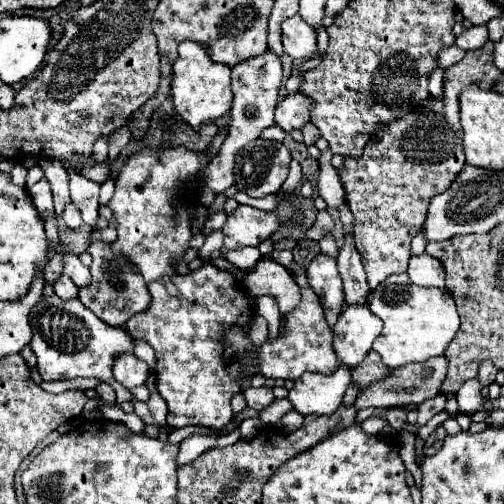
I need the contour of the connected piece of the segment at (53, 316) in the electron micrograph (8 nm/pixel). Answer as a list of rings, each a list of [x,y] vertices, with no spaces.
[[[56,294],[50,298],[42,298],[30,314],[30,326],[32,326],[32,342],[30,348],[36,354],[36,368],[42,376],[42,380],[72,380],[72,378],[98,378],[108,382],[116,392],[116,405],[130,401],[134,404],[134,412],[146,422],[160,430],[174,430],[168,424],[158,424],[146,402],[136,402],[131,392],[118,384],[112,376],[112,364],[118,354],[132,352],[132,338],[122,330],[108,326],[102,322],[92,310],[88,310],[78,298],[72,300],[60,300]]]

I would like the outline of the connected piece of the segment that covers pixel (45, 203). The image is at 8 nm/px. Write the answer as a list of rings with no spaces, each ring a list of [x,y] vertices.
[[[42,178],[38,184],[34,184],[34,188],[30,188],[32,200],[40,212],[42,218],[46,218],[48,214],[54,214],[54,206],[52,206],[52,190],[46,178]]]

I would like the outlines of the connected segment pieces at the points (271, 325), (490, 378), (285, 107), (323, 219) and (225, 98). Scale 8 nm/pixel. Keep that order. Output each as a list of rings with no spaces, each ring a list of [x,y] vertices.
[[[260,296],[256,298],[256,312],[266,318],[268,322],[268,337],[267,339],[272,341],[276,334],[278,334],[278,326],[280,326],[280,310],[278,310],[278,304],[272,296]]]
[[[482,362],[476,378],[480,380],[480,386],[482,386],[482,388],[486,388],[488,384],[492,384],[492,382],[494,382],[494,378],[496,378],[496,370],[494,370],[492,362]]]
[[[300,92],[282,98],[276,106],[276,126],[282,126],[286,132],[294,130],[294,126],[304,126],[310,120],[310,104],[312,100]]]
[[[320,210],[318,216],[316,216],[314,226],[306,232],[306,236],[308,236],[310,240],[314,240],[314,242],[320,242],[324,236],[330,236],[332,230],[334,230],[334,220],[332,220],[332,216],[330,216],[326,210]]]
[[[182,42],[178,46],[178,58],[172,64],[172,104],[176,112],[192,126],[198,128],[208,120],[216,120],[230,112],[232,108],[232,88],[230,88],[230,68],[220,66],[208,58],[208,52],[196,42]]]

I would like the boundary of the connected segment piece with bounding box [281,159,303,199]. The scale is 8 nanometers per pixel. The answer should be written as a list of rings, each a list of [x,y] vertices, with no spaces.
[[[293,159],[289,166],[288,177],[281,188],[281,190],[286,194],[286,199],[288,199],[291,195],[290,193],[301,184],[302,177],[302,168],[299,162]]]

